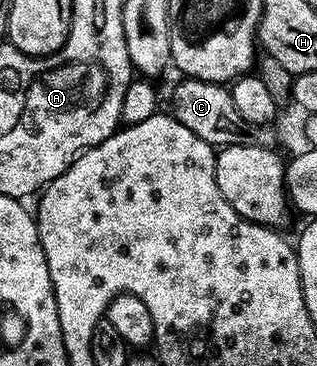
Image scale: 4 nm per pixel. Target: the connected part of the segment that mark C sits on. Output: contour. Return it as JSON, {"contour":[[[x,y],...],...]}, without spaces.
{"contour":[[[186,77],[178,80],[180,83],[171,91],[170,114],[174,115],[185,129],[190,129],[201,137],[201,141],[211,144],[216,149],[241,145],[253,145],[254,147],[274,148],[275,135],[270,126],[255,127],[252,123],[244,123],[241,113],[233,106],[233,97],[230,90],[222,83],[210,83],[200,79]]]}

